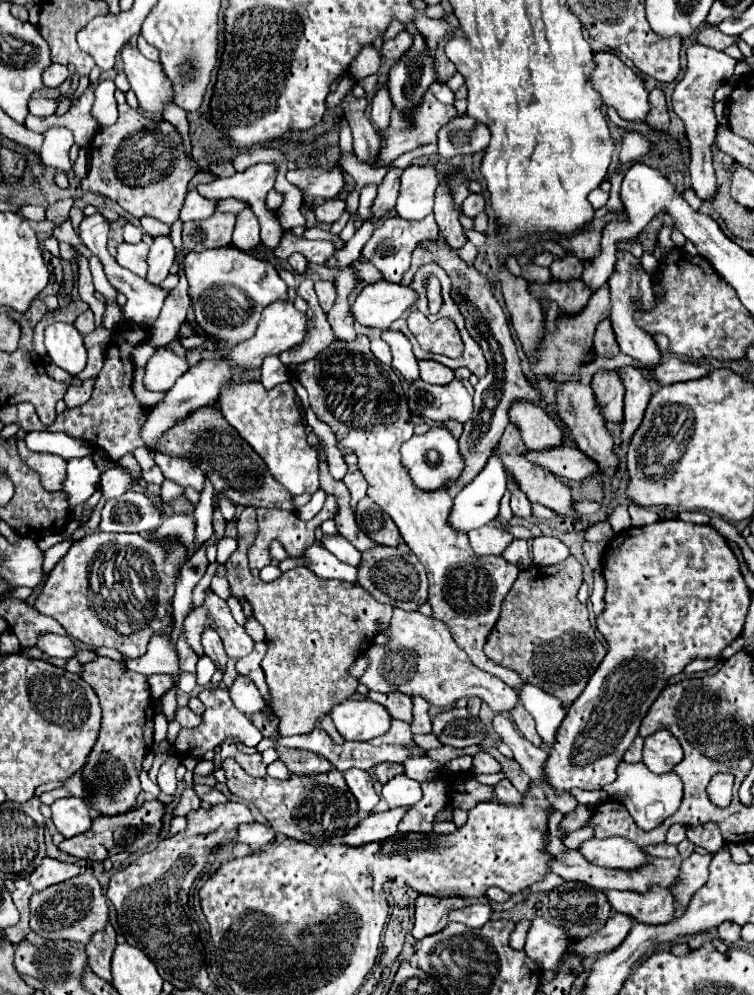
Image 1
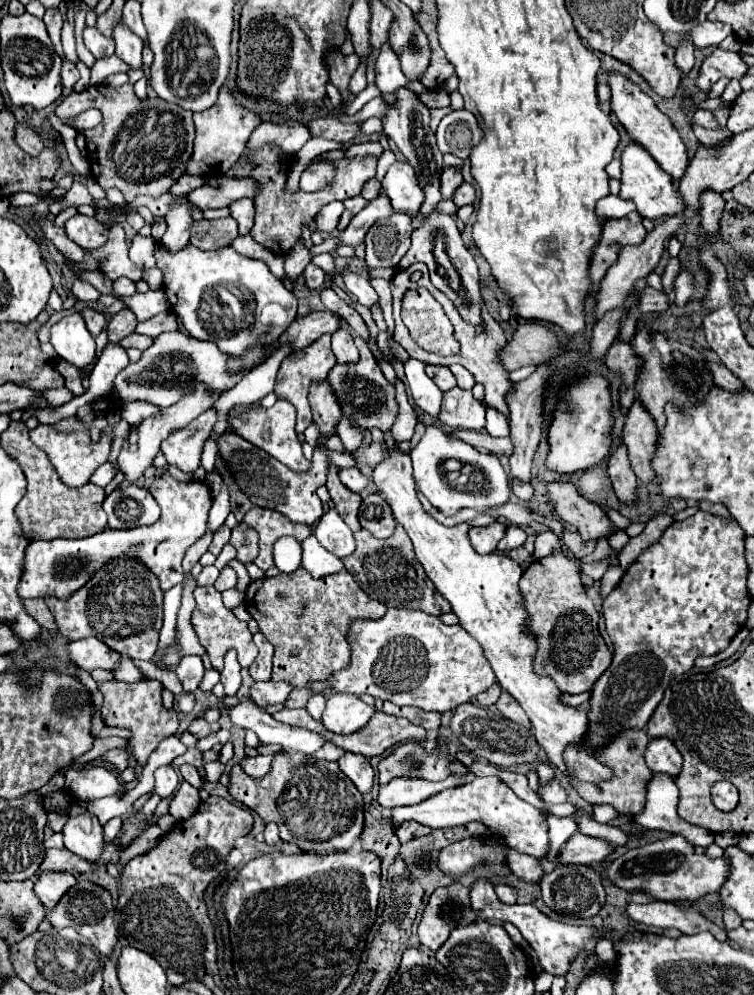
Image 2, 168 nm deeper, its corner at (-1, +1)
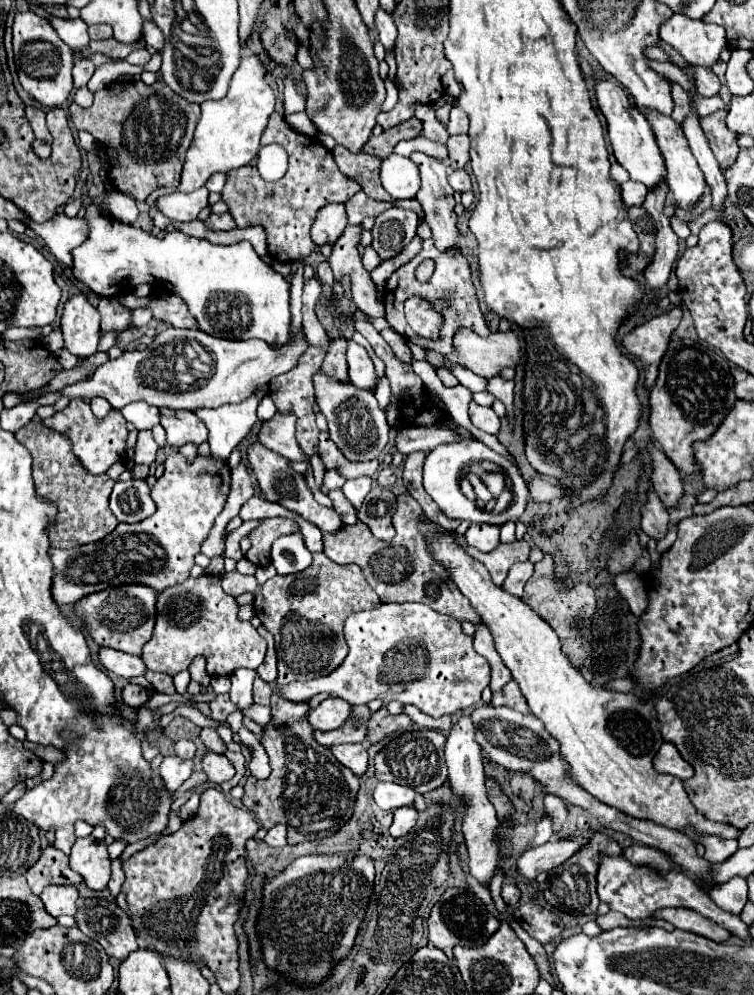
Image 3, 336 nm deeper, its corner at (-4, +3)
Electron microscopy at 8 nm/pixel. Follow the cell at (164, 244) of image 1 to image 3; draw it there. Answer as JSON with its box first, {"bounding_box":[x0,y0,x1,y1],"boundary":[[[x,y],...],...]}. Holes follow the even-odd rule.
{"bounding_box":[156,187,208,221],"boundary":[[[206,187],[192,193],[170,193],[156,199],[156,207],[172,221],[194,221],[196,215],[208,205]]]}

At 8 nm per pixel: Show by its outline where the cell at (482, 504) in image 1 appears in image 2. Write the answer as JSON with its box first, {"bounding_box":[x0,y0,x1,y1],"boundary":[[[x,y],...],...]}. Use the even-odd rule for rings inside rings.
{"bounding_box":[485,407,509,437],"boundary":[[[487,407],[487,425],[485,431],[493,437],[509,437],[509,423],[503,415],[499,415],[493,407]]]}

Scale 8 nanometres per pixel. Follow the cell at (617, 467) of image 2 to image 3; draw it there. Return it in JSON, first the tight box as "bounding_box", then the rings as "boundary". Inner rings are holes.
{"bounding_box":[642,493,668,541],"boundary":[[[648,493],[648,503],[642,507],[642,531],[648,537],[654,537],[656,541],[664,539],[668,533],[668,511],[658,499],[656,493]]]}

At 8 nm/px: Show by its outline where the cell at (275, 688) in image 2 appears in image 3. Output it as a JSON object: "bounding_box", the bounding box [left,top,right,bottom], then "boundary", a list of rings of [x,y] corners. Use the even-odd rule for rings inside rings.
{"bounding_box":[280,603,490,717],"boundary":[[[384,603],[378,609],[352,613],[346,619],[344,633],[350,645],[350,653],[344,663],[330,675],[280,687],[280,691],[286,693],[286,699],[306,701],[318,693],[330,693],[354,705],[362,705],[372,699],[380,699],[384,703],[402,701],[406,705],[416,705],[430,717],[442,717],[478,705],[484,687],[490,683],[490,665],[486,665],[486,659],[472,649],[472,637],[462,633],[460,623],[454,617],[440,615],[424,603]]]}

